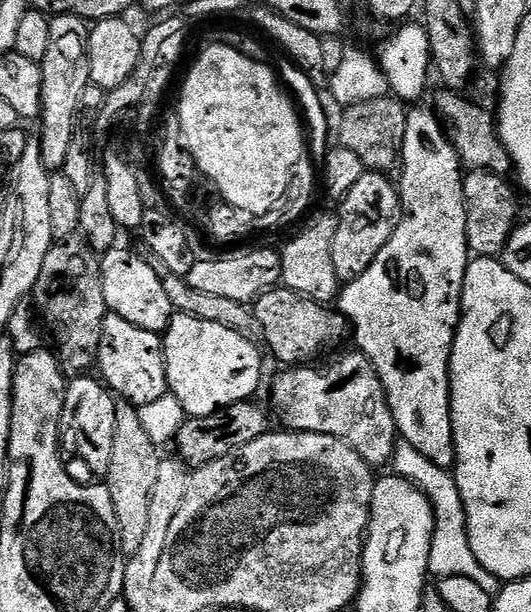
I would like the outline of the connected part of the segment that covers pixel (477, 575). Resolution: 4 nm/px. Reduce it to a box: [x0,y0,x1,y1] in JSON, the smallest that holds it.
[392,443,503,596]

